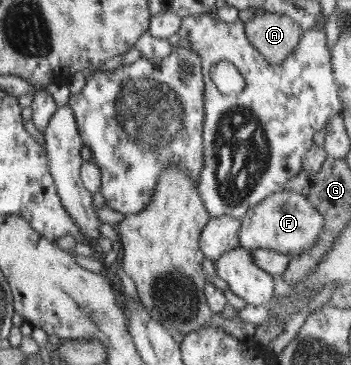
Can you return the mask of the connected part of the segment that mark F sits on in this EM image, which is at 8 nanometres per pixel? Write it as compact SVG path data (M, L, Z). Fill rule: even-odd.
M284 189L268 195L261 203L247 210L238 238L240 245L248 250L263 248L285 255L300 254L316 244L325 219L322 210L315 208L303 194Z

